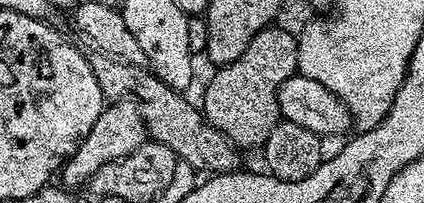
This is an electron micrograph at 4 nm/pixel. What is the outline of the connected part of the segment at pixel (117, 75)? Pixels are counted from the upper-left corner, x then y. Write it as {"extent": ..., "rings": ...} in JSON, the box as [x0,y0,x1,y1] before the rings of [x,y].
{"extent":[89,52,242,174],"rings":[[[100,52],[94,53],[89,58],[91,68],[95,72],[95,80],[99,80],[99,88],[105,93],[106,99],[110,103],[115,102],[131,102],[136,106],[141,114],[141,119],[145,122],[145,128],[148,137],[155,142],[167,144],[167,148],[171,148],[177,153],[180,161],[191,164],[193,169],[198,172],[212,172],[213,174],[231,174],[234,170],[242,165],[242,155],[239,153],[238,147],[230,142],[227,136],[223,136],[223,132],[219,132],[216,128],[205,119],[204,113],[196,105],[193,106],[185,99],[186,95],[180,90],[173,90],[167,84],[163,84],[148,69],[140,66],[130,66],[127,62],[119,62],[116,58],[110,58],[107,54]]]}

